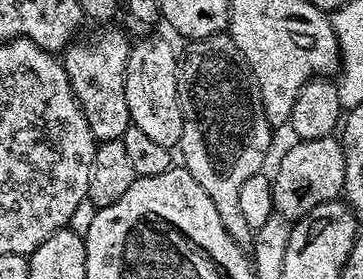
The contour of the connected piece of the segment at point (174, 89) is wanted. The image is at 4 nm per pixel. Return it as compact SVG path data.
M150 35L147 39L135 42L130 49L130 56L126 62L126 96L128 97L128 113L133 126L138 127L152 141L171 149L177 148L182 142L184 133L184 117L178 96L178 65L180 59L174 56L174 47L166 39L158 35Z

